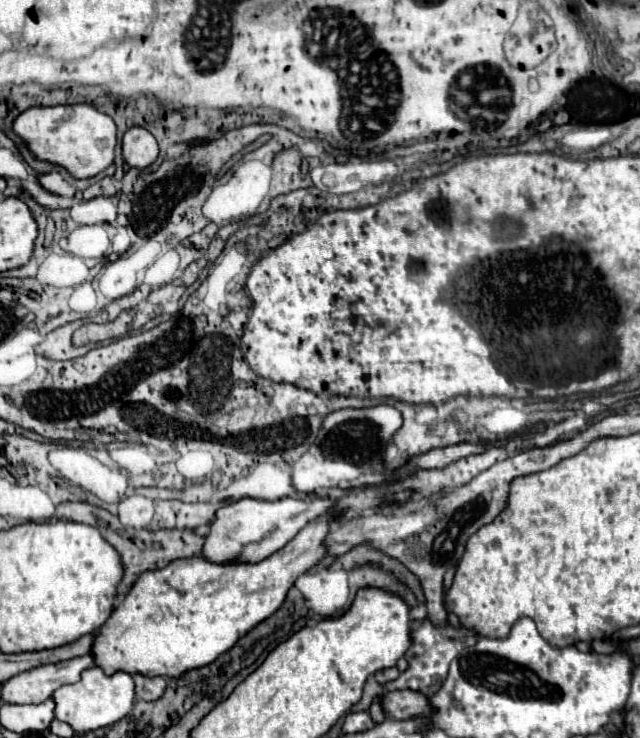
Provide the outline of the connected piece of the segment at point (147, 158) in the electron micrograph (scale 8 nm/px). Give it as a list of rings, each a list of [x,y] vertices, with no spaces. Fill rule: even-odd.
[[[131,127],[129,131],[125,131],[121,147],[123,147],[125,163],[135,169],[149,167],[159,155],[155,137],[143,127]]]

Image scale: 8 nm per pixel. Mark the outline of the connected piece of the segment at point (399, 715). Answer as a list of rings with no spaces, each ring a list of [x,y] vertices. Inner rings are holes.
[[[389,691],[381,695],[381,707],[383,711],[393,717],[393,719],[409,719],[415,715],[429,715],[431,713],[431,705],[429,699],[423,697],[417,691]]]

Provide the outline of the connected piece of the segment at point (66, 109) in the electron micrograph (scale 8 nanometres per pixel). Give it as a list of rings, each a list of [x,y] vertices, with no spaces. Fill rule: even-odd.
[[[91,105],[31,107],[17,115],[13,121],[13,133],[25,141],[35,159],[61,165],[75,179],[89,179],[113,163],[117,127],[109,115]]]

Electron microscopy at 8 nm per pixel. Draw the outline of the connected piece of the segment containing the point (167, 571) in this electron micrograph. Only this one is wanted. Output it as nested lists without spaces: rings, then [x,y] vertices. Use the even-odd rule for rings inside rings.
[[[331,509],[327,511],[325,515],[309,521],[309,525],[305,525],[305,529],[301,529],[301,533],[297,533],[297,537],[293,541],[289,541],[283,549],[279,549],[277,553],[273,553],[271,557],[259,561],[259,563],[213,563],[213,561],[207,561],[205,557],[189,557],[185,561],[173,561],[173,565],[167,565],[165,569],[155,569],[155,571],[149,571],[149,573],[143,573],[137,583],[133,585],[133,589],[127,593],[127,597],[123,599],[123,603],[113,611],[113,615],[107,619],[107,623],[101,627],[101,631],[97,633],[95,637],[95,643],[93,643],[93,649],[91,653],[95,655],[95,663],[107,673],[115,673],[115,671],[125,671],[129,675],[145,675],[145,677],[155,677],[155,675],[161,675],[161,677],[179,677],[181,673],[187,673],[189,669],[199,669],[199,667],[205,667],[209,663],[213,663],[217,657],[221,657],[223,653],[227,653],[243,635],[247,635],[255,625],[259,625],[261,621],[265,621],[267,617],[271,617],[279,607],[281,603],[285,601],[287,597],[287,591],[293,587],[293,581],[307,573],[309,569],[313,569],[323,557],[327,557],[327,535],[333,527],[333,523],[337,519],[341,519],[341,511],[339,509]]]

